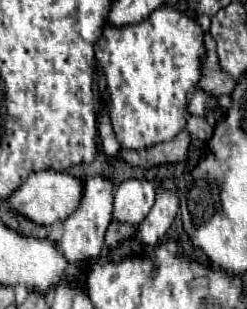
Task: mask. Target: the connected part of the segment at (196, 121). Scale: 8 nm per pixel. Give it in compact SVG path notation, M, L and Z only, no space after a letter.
M188 118L186 130L188 130L188 134L192 138L204 140L204 142L208 142L208 138L212 136L212 128L208 128L208 124L206 124L204 118Z

